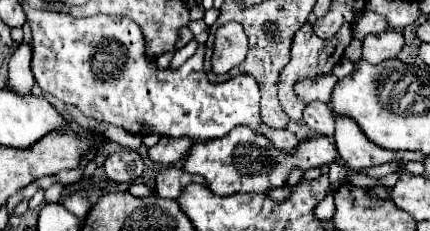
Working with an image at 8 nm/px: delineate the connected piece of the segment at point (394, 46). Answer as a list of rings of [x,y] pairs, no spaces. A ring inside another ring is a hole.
[[[397,30],[369,34],[363,40],[363,58],[369,64],[379,64],[379,62],[397,58],[401,48],[403,48],[403,34]]]

